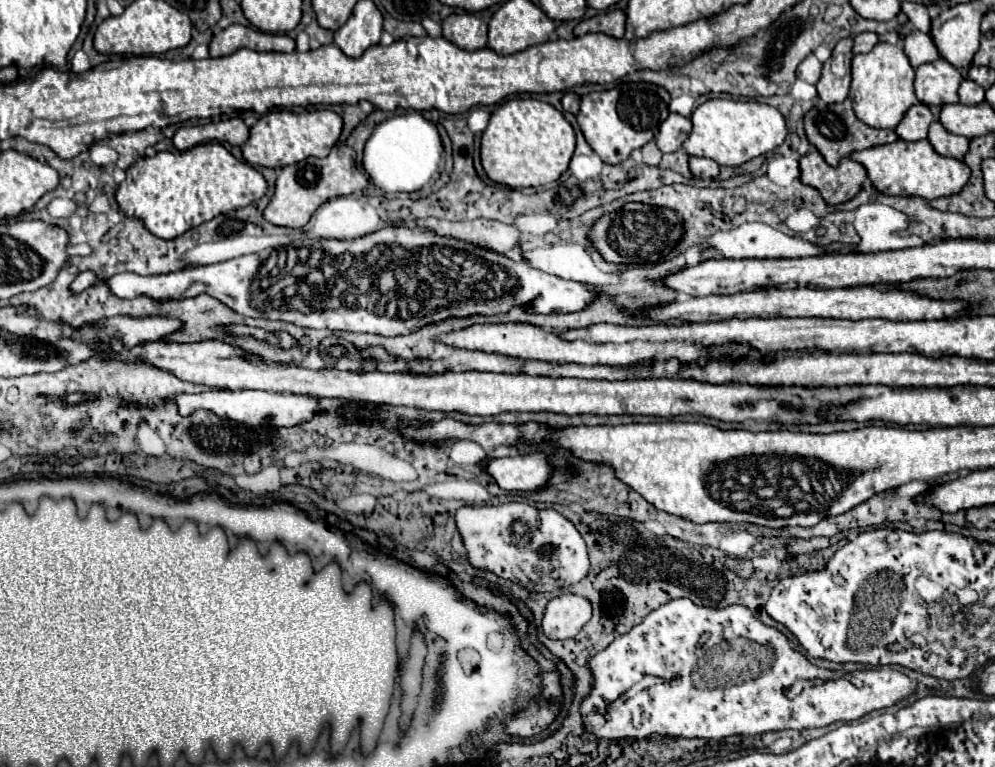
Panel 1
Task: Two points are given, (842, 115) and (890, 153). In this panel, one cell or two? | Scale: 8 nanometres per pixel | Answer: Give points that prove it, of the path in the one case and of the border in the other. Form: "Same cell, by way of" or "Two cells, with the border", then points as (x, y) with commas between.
Two cells, with the border (849, 157), (850, 153), (854, 151), (869, 149), (878, 145), (885, 145), (886, 143), (894, 143), (899, 138)

